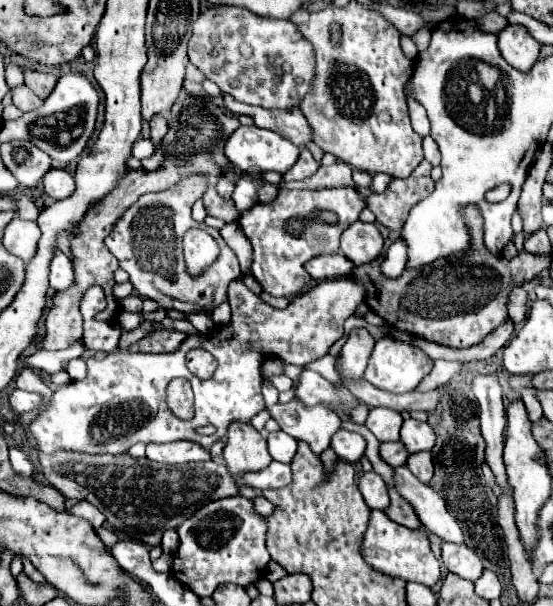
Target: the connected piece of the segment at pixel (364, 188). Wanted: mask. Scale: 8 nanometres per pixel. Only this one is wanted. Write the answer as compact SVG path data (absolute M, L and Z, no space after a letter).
M354 170L354 182L356 182L358 190L360 190L364 196L368 196L368 194L370 194L370 190L368 190L368 186L370 186L370 180L372 180L372 176L370 176L368 172Z

